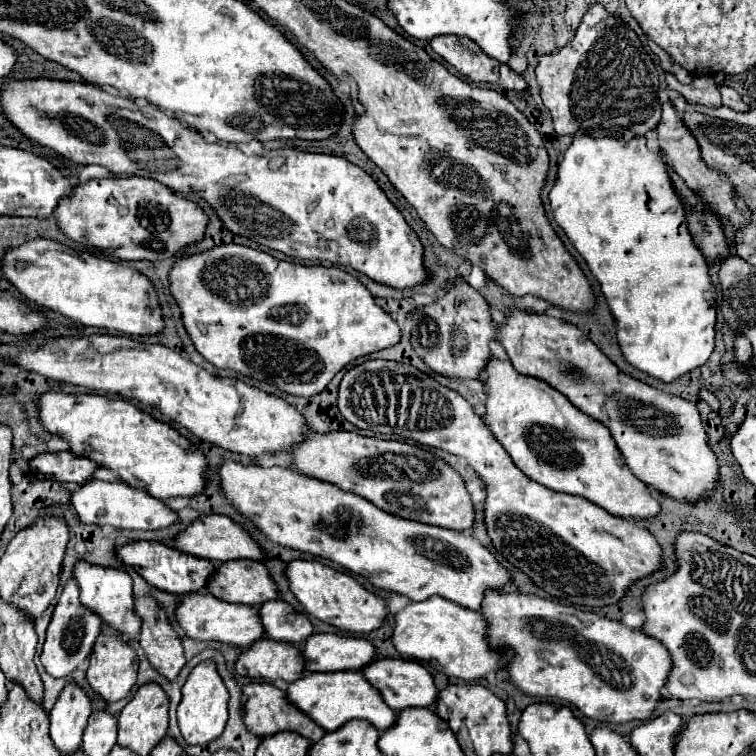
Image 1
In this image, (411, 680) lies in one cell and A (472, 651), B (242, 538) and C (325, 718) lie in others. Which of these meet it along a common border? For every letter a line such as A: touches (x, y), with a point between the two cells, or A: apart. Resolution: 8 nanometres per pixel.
A: touches (414, 659)
B: apart
C: touches (378, 691)

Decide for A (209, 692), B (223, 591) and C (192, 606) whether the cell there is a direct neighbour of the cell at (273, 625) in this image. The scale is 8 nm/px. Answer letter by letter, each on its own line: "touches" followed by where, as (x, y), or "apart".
A: apart
B: touches (267, 601)
C: touches (260, 621)

